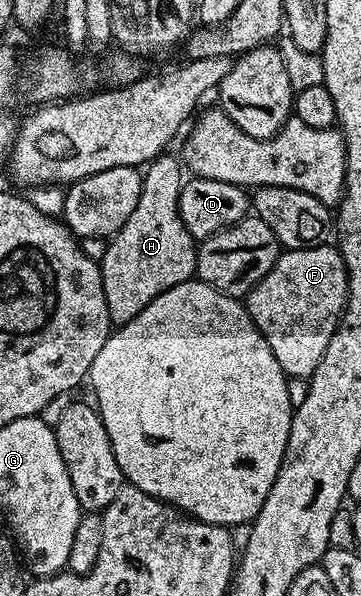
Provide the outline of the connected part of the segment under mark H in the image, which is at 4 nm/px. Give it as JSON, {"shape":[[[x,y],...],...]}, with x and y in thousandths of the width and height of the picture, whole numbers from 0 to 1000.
{"shape":[[[454,258],[404,277],[391,332],[380,332],[368,359],[357,359],[346,379],[296,403],[274,451],[310,545],[357,542],[424,500],[540,463],[546,404],[512,386],[496,364],[496,322],[512,307],[512,289],[499,270],[488,263],[485,268],[474,258]]]}

